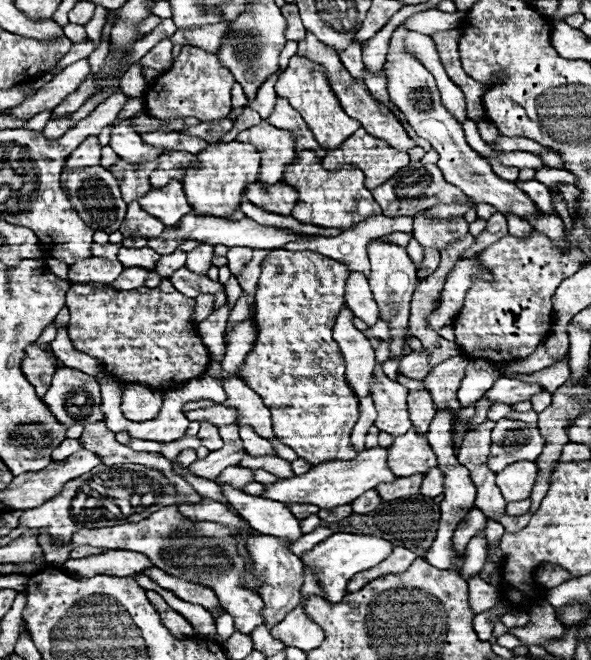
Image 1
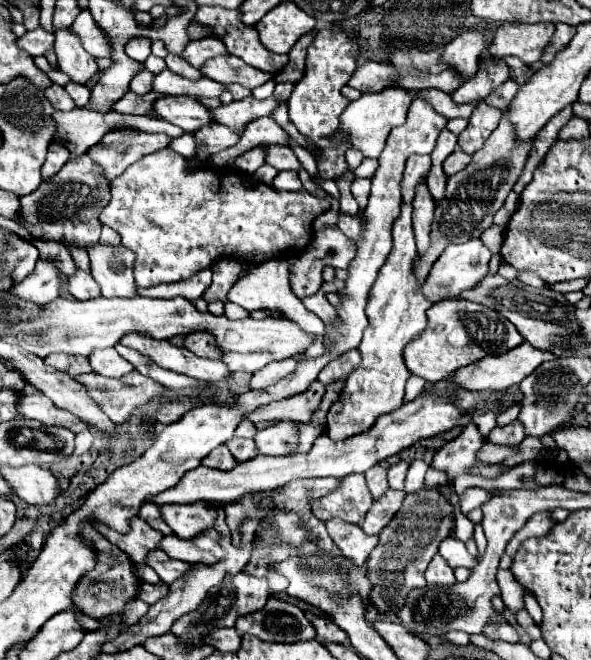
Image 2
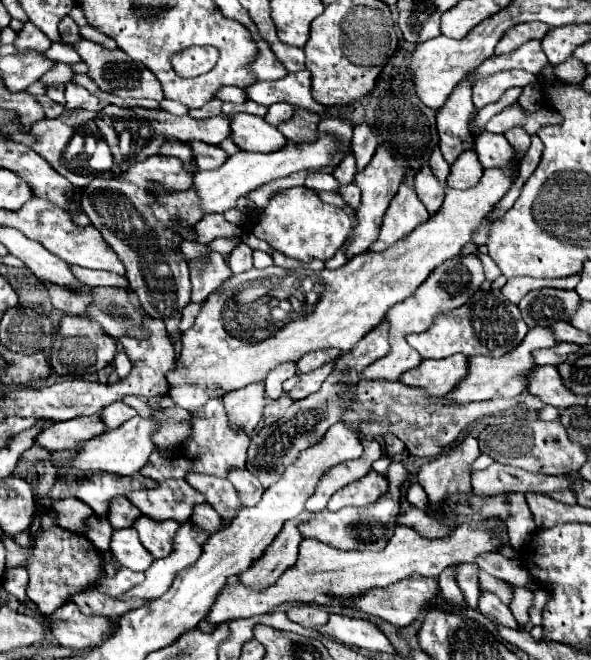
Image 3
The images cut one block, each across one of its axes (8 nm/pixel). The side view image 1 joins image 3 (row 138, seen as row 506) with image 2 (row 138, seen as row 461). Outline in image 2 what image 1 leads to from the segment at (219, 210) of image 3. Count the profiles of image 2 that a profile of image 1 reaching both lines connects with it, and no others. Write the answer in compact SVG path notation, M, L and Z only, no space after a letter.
M388 86L380 94L362 94L358 100L350 102L350 106L340 116L342 134L334 136L334 140L348 140L352 148L358 148L368 158L378 158L384 150L386 138L394 126L402 126L406 122L406 112L412 102L408 90L400 86Z

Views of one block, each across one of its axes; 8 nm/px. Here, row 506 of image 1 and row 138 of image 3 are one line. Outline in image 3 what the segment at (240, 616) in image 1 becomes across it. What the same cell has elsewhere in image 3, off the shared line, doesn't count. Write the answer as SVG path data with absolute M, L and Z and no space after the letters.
M164 138L162 146L160 146L160 154L178 158L178 160L184 162L184 170L196 172L196 162L192 160L192 148L186 146L184 142L180 142L180 140L176 140L176 138Z

